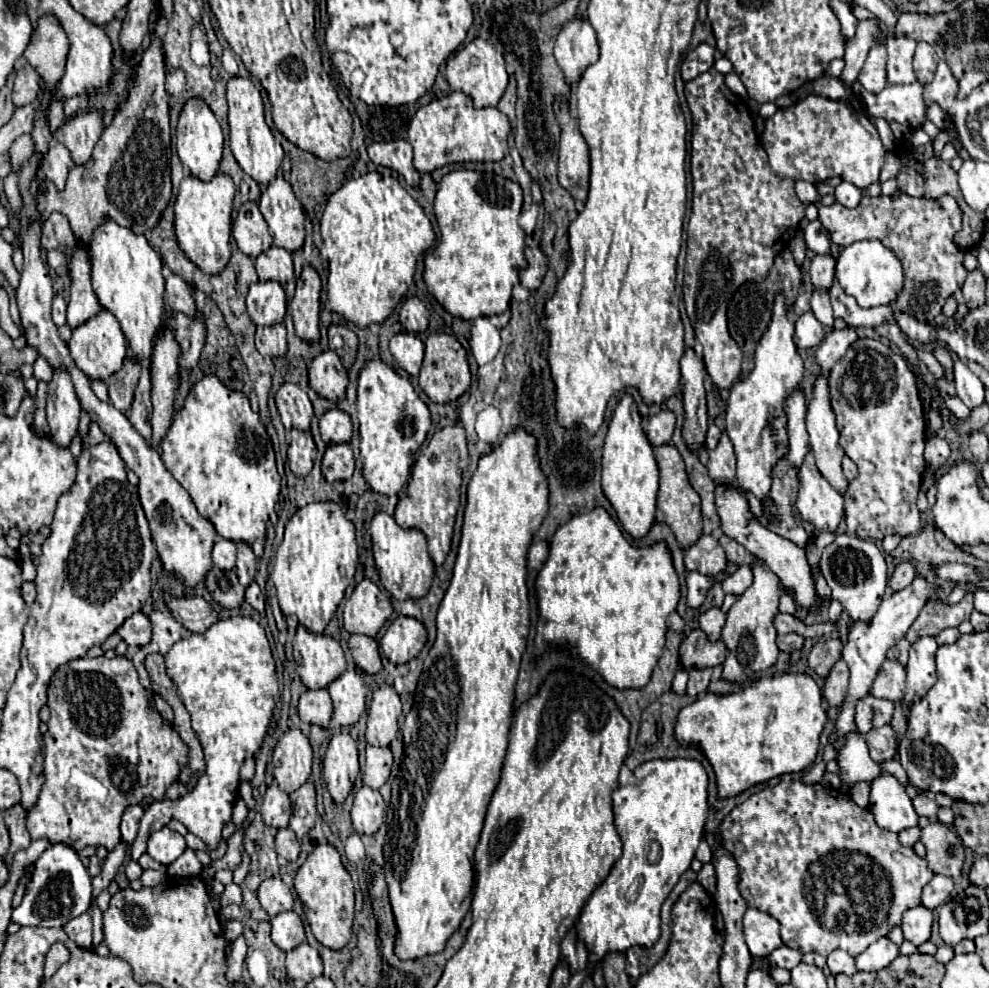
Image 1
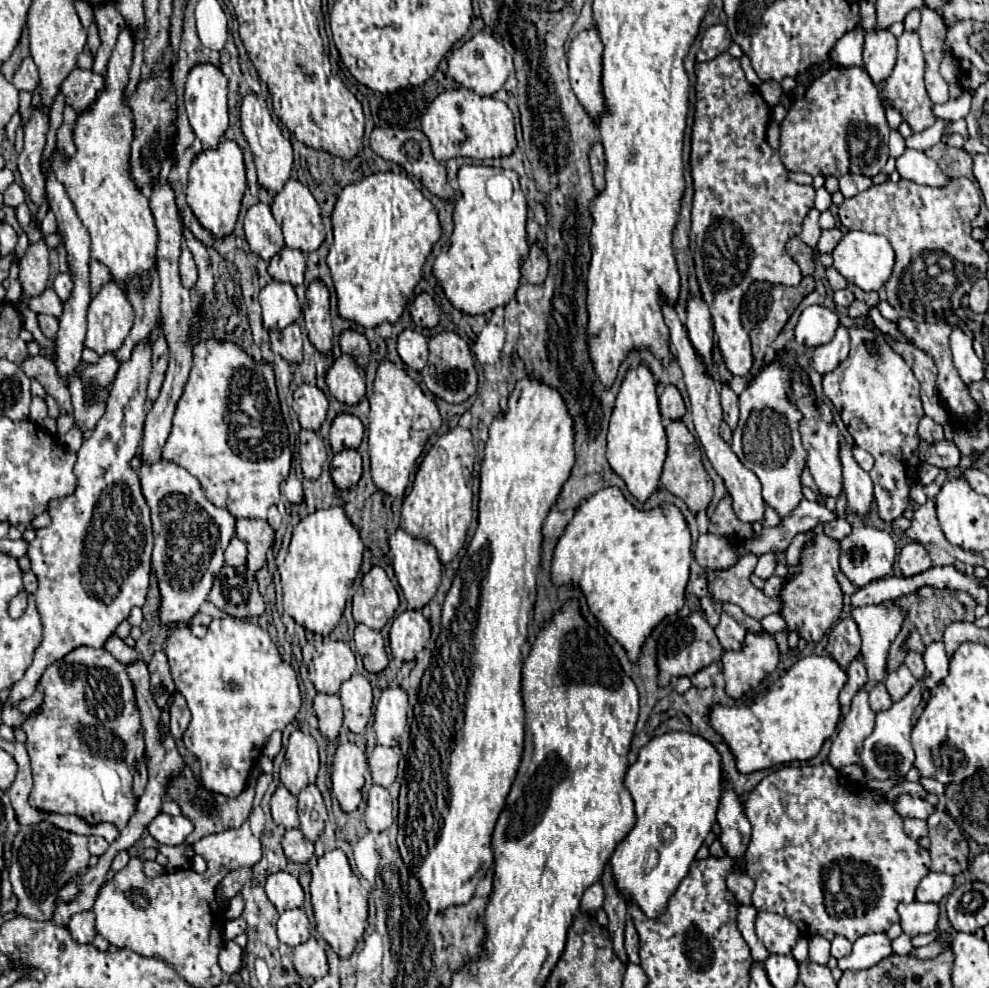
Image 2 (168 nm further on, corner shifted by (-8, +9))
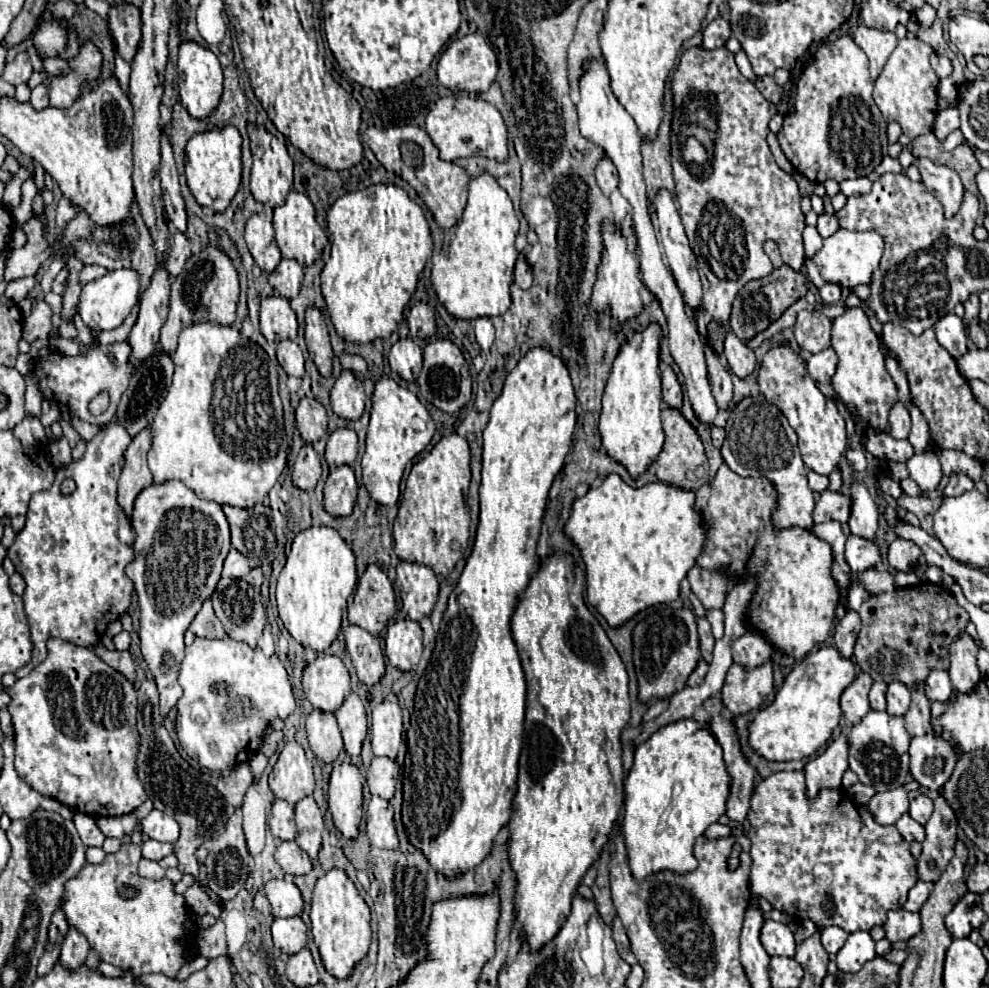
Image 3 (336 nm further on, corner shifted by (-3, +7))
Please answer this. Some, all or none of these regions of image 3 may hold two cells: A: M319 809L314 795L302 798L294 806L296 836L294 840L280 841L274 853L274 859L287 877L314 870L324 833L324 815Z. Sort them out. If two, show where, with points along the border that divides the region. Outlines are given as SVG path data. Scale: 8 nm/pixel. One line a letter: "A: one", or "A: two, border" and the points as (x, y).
A: two, border (294, 840), (305, 852), (313, 863)

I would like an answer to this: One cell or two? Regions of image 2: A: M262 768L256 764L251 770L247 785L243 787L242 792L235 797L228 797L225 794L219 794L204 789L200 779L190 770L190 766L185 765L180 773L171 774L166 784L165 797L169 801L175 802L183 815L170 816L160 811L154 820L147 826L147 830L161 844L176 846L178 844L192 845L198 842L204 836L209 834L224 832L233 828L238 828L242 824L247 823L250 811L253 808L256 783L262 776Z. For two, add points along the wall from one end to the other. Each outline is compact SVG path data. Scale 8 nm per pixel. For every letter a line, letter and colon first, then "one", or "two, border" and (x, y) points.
A: two, border (182, 815), (193, 826), (191, 832), (185, 838), (185, 842)

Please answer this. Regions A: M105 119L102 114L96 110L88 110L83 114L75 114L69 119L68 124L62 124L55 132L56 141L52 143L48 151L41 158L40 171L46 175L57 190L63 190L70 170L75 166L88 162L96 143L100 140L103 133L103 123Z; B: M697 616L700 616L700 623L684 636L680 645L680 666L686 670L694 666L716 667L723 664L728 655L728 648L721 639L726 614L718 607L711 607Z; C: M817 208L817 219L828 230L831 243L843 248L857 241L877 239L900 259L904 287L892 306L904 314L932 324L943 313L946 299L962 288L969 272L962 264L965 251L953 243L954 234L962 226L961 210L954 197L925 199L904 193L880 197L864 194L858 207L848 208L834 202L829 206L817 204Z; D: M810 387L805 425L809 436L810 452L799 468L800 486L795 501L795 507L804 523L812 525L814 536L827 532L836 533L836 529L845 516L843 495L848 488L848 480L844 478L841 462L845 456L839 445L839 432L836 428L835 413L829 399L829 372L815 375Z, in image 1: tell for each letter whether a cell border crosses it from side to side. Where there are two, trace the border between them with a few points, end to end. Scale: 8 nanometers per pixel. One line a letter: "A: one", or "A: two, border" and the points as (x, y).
A: two, border (56, 141), (60, 141), (69, 150), (75, 165)
B: two, border (697, 625), (710, 640), (714, 641), (720, 638)
C: one
D: two, border (810, 451), (817, 470), (842, 496)

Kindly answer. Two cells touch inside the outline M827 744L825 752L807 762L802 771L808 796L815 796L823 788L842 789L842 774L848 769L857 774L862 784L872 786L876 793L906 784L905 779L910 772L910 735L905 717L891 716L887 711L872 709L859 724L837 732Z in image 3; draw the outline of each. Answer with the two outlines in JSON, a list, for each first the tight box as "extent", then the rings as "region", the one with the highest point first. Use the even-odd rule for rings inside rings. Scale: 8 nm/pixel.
[{"extent":[849,709,910,793],"region":[[[872,709],[859,724],[849,729],[849,737],[849,769],[857,774],[862,784],[872,786],[876,793],[906,784],[905,779],[910,772],[910,735],[905,717],[891,716],[887,711]]]},{"extent":[802,730,849,797],"region":[[[849,730],[837,732],[827,744],[825,752],[807,762],[802,771],[810,797],[823,788],[842,789],[842,774],[849,769]]]}]

